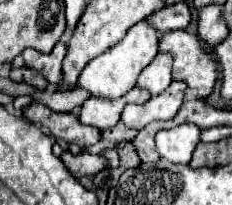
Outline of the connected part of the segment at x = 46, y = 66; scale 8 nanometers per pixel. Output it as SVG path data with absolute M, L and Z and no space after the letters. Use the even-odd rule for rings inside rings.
M58 41L56 47L52 49L52 53L48 53L48 55L34 51L34 49L26 49L22 53L26 67L40 71L48 79L50 85L58 85L62 81L62 59L64 59L64 55L66 55L66 43L62 43L62 41Z

